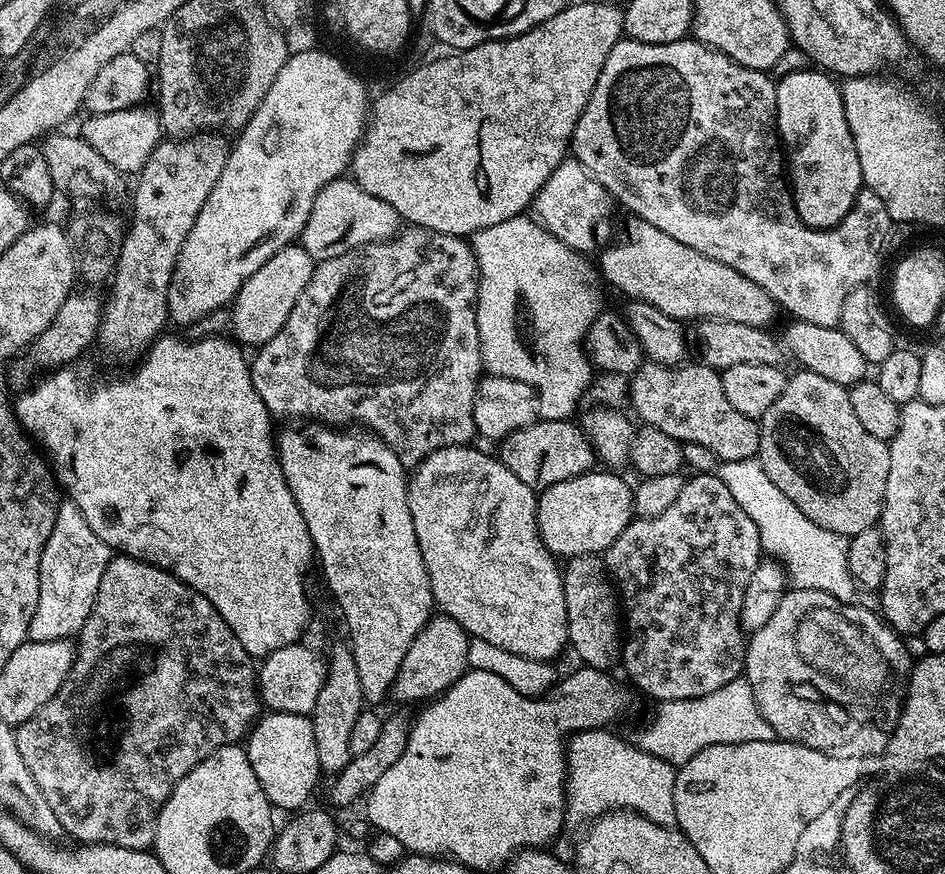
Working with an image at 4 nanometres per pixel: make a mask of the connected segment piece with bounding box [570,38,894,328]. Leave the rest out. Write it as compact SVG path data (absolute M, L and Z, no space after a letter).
M621 38L610 50L610 58L602 66L602 74L598 74L598 82L594 86L594 94L590 94L590 102L586 102L586 110L582 110L582 118L574 126L571 155L582 166L586 166L594 179L617 201L620 200L632 211L633 217L650 222L650 226L658 226L670 238L690 246L690 250L698 250L698 254L706 254L706 258L714 258L714 262L722 262L722 266L730 266L730 270L738 270L750 282L762 286L770 298L774 298L777 309L789 312L789 317L810 322L814 326L837 327L842 314L842 302L846 302L846 294L855 288L863 288L868 279L876 272L880 264L880 251L888 240L888 231L894 228L894 221L886 210L886 202L878 198L878 194L861 190L856 201L846 215L832 228L811 228L802 222L796 204L792 200L792 190L786 179L786 160L782 155L780 134L776 130L776 80L768 72L750 70L741 64L735 64L730 57L718 50L708 48L695 38L685 38L678 42L665 44L647 44Z

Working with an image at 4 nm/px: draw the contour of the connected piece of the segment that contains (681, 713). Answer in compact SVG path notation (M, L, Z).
M743 678L726 682L726 686L722 686L720 690L714 690L700 698L666 700L657 708L659 710L648 726L636 737L636 744L648 753L670 761L674 766L685 764L706 746L777 739L770 722L762 718L758 702L754 702L754 690Z

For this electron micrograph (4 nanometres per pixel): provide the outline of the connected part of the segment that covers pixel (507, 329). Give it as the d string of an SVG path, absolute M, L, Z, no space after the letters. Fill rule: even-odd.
M528 214L498 222L498 226L476 233L470 243L480 268L476 317L484 372L526 382L536 394L536 410L543 419L569 419L585 399L594 375L586 341L594 318L602 311L597 269ZM550 312L560 318L564 336L568 336L568 342L558 344L558 354L542 338L540 320ZM564 360L570 360L568 368ZM576 360L587 362L578 368Z

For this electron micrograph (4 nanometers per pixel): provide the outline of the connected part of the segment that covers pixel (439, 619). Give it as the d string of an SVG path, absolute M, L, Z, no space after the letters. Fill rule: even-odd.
M443 614L433 615L426 621L424 628L410 642L410 650L406 650L406 658L402 658L402 666L398 666L398 678L394 678L391 699L401 700L404 704L416 704L431 701L442 695L447 688L454 686L469 671L468 642L469 635L464 627L454 618Z

